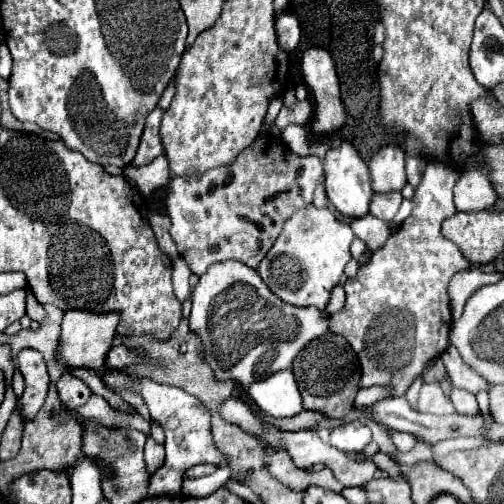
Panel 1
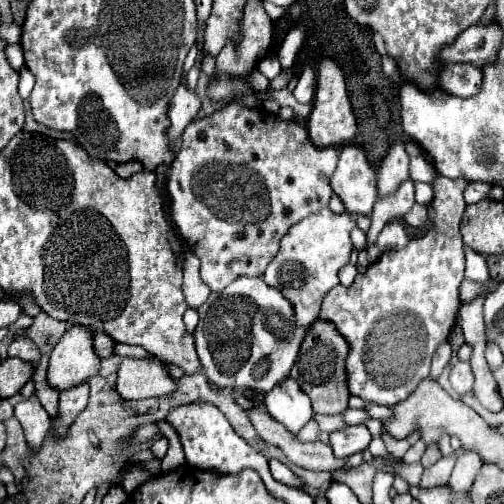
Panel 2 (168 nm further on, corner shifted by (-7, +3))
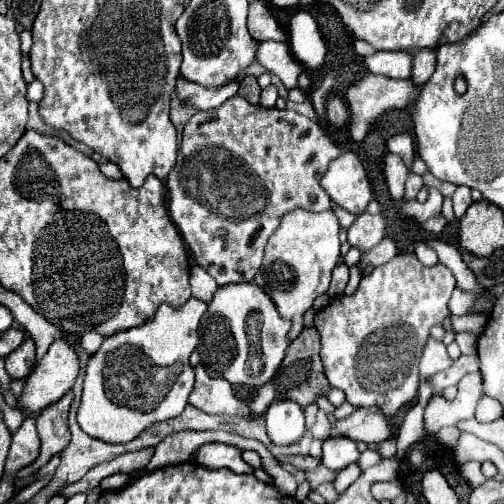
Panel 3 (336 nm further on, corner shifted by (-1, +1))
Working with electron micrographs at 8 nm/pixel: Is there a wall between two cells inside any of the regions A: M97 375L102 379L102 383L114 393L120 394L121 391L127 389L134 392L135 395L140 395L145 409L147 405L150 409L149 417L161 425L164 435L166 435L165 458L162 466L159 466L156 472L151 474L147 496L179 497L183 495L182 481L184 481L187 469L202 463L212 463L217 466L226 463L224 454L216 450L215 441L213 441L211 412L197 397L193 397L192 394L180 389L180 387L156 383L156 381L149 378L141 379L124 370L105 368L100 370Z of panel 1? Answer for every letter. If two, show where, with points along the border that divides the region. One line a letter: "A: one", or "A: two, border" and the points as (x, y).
A: one

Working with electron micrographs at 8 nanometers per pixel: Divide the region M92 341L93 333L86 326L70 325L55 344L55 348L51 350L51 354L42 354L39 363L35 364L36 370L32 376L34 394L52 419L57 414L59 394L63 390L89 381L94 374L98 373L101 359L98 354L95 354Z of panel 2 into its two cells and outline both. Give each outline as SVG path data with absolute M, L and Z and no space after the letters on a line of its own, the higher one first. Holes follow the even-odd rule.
M70 325L55 344L46 380L56 392L79 386L98 373L101 359L95 354L92 341L93 333L86 326Z
M48 354L41 355L39 363L35 364L36 370L34 370L32 382L34 382L35 396L37 396L47 414L53 419L57 414L60 392L56 392L55 389L51 388L46 380L49 357L50 355Z

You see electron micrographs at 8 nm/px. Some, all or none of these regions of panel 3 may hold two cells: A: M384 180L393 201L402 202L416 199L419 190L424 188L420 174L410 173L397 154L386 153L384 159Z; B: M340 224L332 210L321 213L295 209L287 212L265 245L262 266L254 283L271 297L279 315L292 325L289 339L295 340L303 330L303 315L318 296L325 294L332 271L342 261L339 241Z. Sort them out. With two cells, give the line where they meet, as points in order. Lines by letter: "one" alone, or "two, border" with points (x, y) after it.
A: two, border (410, 173), (404, 183), (404, 199)
B: one

